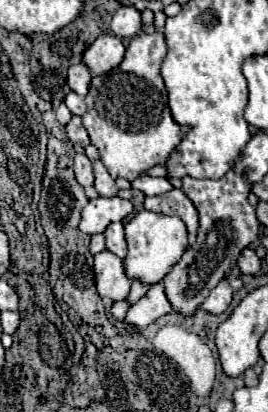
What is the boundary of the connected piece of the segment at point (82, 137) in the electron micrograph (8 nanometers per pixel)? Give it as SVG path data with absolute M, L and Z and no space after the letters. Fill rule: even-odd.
M72 117L72 119L68 121L68 125L66 125L66 135L68 135L70 143L76 145L76 147L86 147L86 145L90 145L88 133L86 133L86 129L84 129L84 125L82 125L82 117Z

